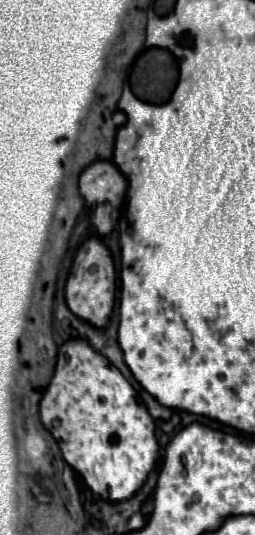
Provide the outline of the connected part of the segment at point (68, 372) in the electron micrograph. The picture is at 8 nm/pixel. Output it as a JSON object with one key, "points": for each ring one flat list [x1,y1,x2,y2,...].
{"points":[[69,340,59,348,55,376,41,400,41,422,57,440,65,462,77,470,91,492,103,500,121,502,131,498,141,488,155,464,157,438,153,418,139,402,137,392,123,378,123,374,85,340]]}

